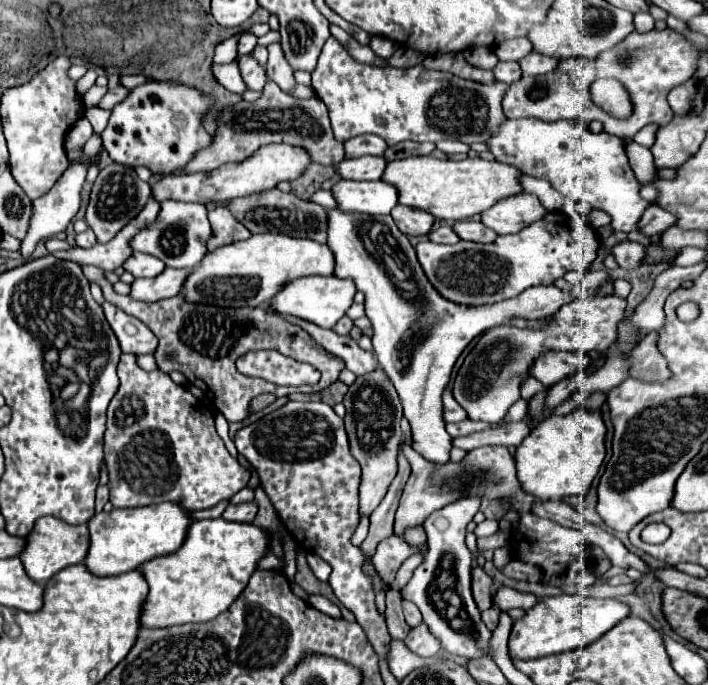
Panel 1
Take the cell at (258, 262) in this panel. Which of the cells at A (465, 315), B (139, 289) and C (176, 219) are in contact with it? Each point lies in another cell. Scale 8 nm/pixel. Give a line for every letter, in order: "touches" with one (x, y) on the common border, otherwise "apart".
A: touches (333, 255)
B: touches (185, 282)
C: touches (200, 261)

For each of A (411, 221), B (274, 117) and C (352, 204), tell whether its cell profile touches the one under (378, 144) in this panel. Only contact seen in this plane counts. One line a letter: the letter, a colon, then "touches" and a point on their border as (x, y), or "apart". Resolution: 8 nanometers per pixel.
A: apart
B: touches (344, 150)
C: apart

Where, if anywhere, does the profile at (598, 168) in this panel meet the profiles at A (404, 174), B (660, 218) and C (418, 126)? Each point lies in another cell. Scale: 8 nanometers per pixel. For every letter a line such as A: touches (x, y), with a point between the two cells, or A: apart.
A: touches (510, 164)
B: touches (642, 215)
C: touches (495, 131)

